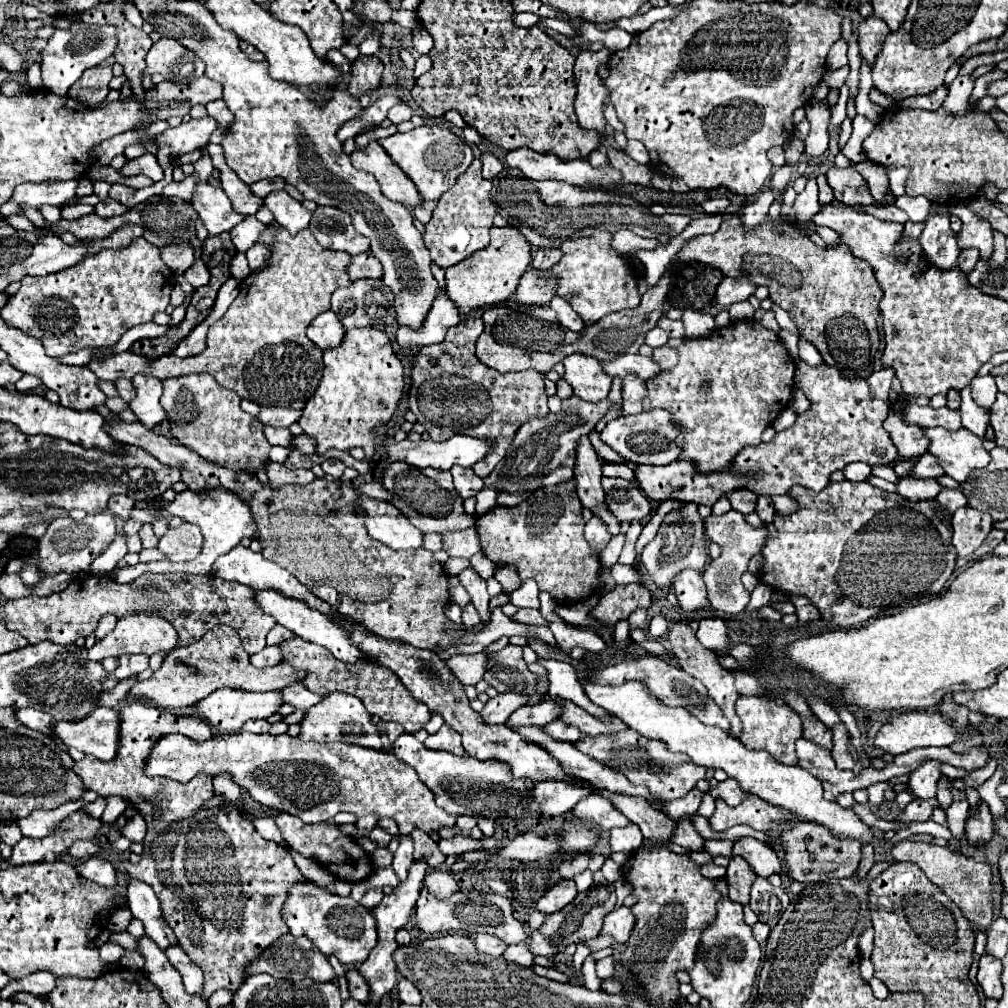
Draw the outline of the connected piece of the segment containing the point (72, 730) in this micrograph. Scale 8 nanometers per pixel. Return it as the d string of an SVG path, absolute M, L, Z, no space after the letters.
M94 708L86 718L76 720L76 722L54 722L52 734L60 738L68 748L76 748L84 754L92 754L102 762L112 762L118 756L118 746L120 746L120 718L118 710L114 708Z

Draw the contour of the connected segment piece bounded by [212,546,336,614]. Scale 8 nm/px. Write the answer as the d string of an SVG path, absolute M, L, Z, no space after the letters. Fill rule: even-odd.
M234 546L230 552L218 556L216 562L212 564L212 574L218 576L218 578L224 578L224 580L236 580L240 584L246 584L246 586L258 588L258 590L262 590L262 588L274 588L274 590L278 590L278 592L282 592L282 594L286 594L286 596L290 596L294 600L302 600L304 604L308 604L310 608L314 608L314 610L318 610L322 614L336 612L332 606L328 606L326 602L322 602L320 598L316 598L306 586L302 586L288 570L280 568L272 560L266 560L262 554L256 554L256 552L252 552L250 548L244 548L244 546Z

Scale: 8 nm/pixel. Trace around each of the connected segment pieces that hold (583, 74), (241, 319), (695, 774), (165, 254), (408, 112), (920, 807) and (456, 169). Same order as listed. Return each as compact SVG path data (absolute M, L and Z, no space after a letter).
M582 48L576 56L574 64L574 78L578 86L574 110L578 116L578 124L588 130L598 130L606 126L604 106L610 102L610 90L604 86L602 78L598 76L598 66L606 64L610 58L610 50L592 52Z
M268 228L258 242L274 244L270 266L252 272L240 282L240 294L230 304L228 312L210 326L204 352L190 358L170 354L156 360L122 352L102 360L94 358L88 368L100 380L108 382L116 382L118 378L130 380L136 374L166 380L206 372L214 376L220 386L234 390L244 400L252 400L260 406L288 406L302 410L324 372L322 350L310 342L306 328L314 316L330 310L332 292L352 282L348 276L352 256L340 250L322 248L308 228L298 236L290 236L284 228L272 234Z
M632 728L616 732L612 736L582 734L582 738L578 742L574 742L574 746L580 748L582 754L592 756L594 760L610 766L616 772L622 772L632 784L646 786L654 800L668 802L668 800L676 800L680 796L686 796L696 786L698 780L706 778L706 768L694 764L690 760L690 756L674 754L660 740L644 738L642 734L634 732Z
M178 244L178 246L166 246L162 248L162 260L176 272L182 274L186 268L194 262L194 250L190 244Z
M400 102L400 104L396 104L394 108L390 108L388 120L390 120L392 124L400 124L400 122L404 122L404 120L410 120L412 114L414 114L414 110L412 110L406 102Z
M936 798L930 800L912 800L906 808L902 808L898 812L898 820L900 822L914 822L914 820L930 820L932 810L938 806Z
M420 126L406 134L396 132L378 140L378 144L382 144L392 160L404 168L414 184L418 184L418 192L422 192L424 200L438 200L448 188L454 186L456 178L468 170L474 158L470 146L444 126Z

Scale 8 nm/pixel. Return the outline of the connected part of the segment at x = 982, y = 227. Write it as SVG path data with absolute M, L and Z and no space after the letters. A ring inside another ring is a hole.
M961 203L949 205L948 211L955 213L955 215L964 215L962 230L956 234L958 246L960 248L978 248L980 258L984 262L990 262L992 252L994 252L994 248L992 248L992 226L986 220L978 218L976 214L972 214Z

